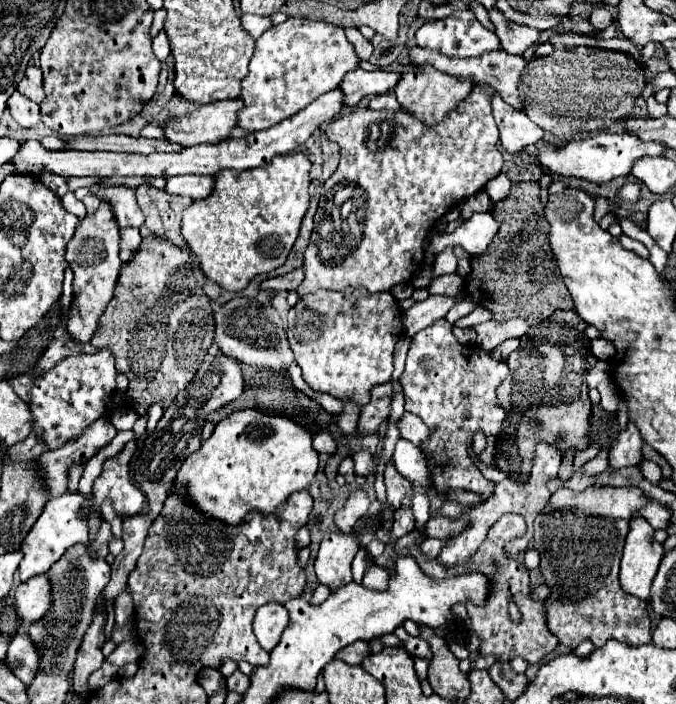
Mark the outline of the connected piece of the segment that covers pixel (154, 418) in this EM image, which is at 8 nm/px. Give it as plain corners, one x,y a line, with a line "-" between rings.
153,403
151,409
149,409
149,421
147,421
147,431
149,431
149,433
155,429
155,425
157,425
157,421
159,421
161,417
163,417
163,407
161,407
161,403

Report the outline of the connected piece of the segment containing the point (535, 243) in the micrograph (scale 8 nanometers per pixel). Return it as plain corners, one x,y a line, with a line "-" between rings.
533,181
513,183
509,195
503,201
493,203
491,215
499,223
499,233
493,237
491,245
485,249
483,255
471,257
471,273
465,277
465,287
463,287
465,295
471,297
477,307
485,307
487,311
491,311
493,321
497,323
505,323
519,317
529,327
535,327
543,319
551,317
553,311
557,309
573,309
573,299
563,283
557,261
549,249
549,241
547,241
549,223
543,217
543,203
539,201
539,185

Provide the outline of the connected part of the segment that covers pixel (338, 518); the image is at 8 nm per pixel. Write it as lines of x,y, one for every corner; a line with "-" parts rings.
355,489
355,491
351,491
349,499
345,501
345,505
335,513
335,523
337,523
337,527
339,527
341,531
347,531
347,533
353,531
355,523
367,515
369,505
371,505
371,501
369,501
369,495
367,495
365,489

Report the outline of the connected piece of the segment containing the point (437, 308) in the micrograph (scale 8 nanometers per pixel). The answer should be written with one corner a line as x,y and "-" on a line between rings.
431,295
429,299
415,303
411,309
403,313
403,325
407,335
415,335
427,325
431,325
437,319
443,319
447,311
455,305
455,297
443,297
443,295

